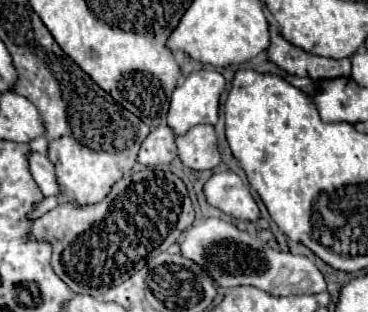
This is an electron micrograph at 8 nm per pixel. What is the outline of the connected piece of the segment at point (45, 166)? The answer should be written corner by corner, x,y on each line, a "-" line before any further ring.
32,153
30,155
30,171
32,171
32,177
38,183
40,191
46,197
58,195
62,191
60,185
58,185
58,179
56,179
56,173
54,173
54,165
46,155

